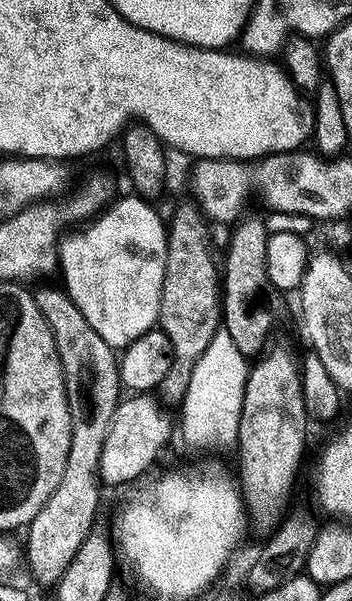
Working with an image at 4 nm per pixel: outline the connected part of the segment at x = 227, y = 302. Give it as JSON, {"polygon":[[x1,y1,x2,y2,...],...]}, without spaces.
{"polygon":[[257,216,244,217,232,227,225,254,225,268,221,270,221,303,223,326,245,357,260,355,273,326,273,314,265,308,255,308,249,301,249,287,257,288,266,281,266,242,269,229]]}

